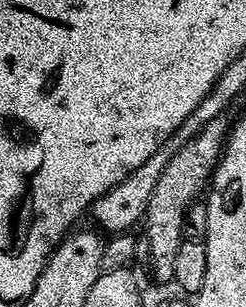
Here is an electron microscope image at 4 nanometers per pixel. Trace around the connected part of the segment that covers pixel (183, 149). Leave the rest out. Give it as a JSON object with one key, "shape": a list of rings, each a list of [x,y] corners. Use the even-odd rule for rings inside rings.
{"shape":[[[220,116],[209,120],[192,138],[184,141],[174,151],[161,176],[158,177],[152,195],[149,196],[141,229],[147,233],[146,261],[151,262],[151,274],[159,282],[174,283],[173,267],[177,248],[181,248],[185,237],[187,207],[204,193],[205,187],[210,183],[211,173],[215,171],[215,166],[219,162],[219,156],[223,153],[223,144],[227,141],[229,129],[228,119],[225,119],[226,117]]]}

